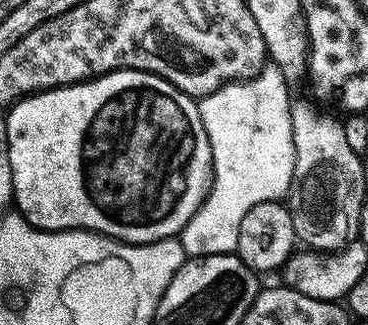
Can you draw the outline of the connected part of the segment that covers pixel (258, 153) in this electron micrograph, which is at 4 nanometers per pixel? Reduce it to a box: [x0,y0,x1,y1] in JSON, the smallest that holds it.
[179,65,297,256]

